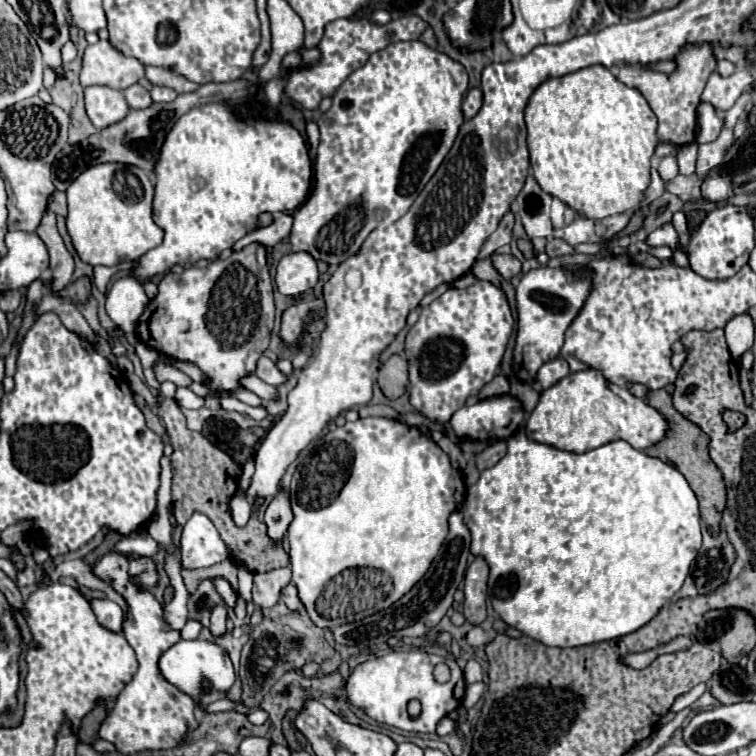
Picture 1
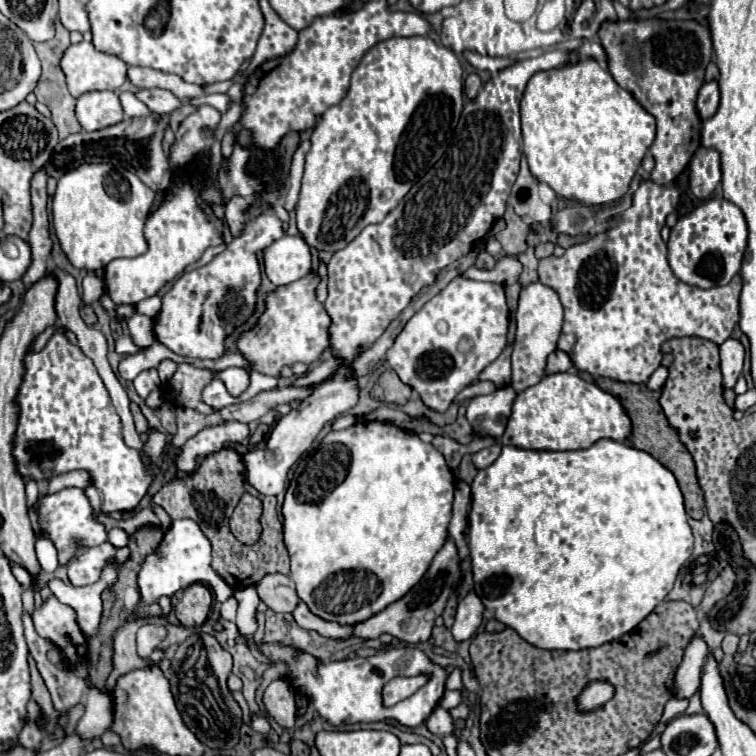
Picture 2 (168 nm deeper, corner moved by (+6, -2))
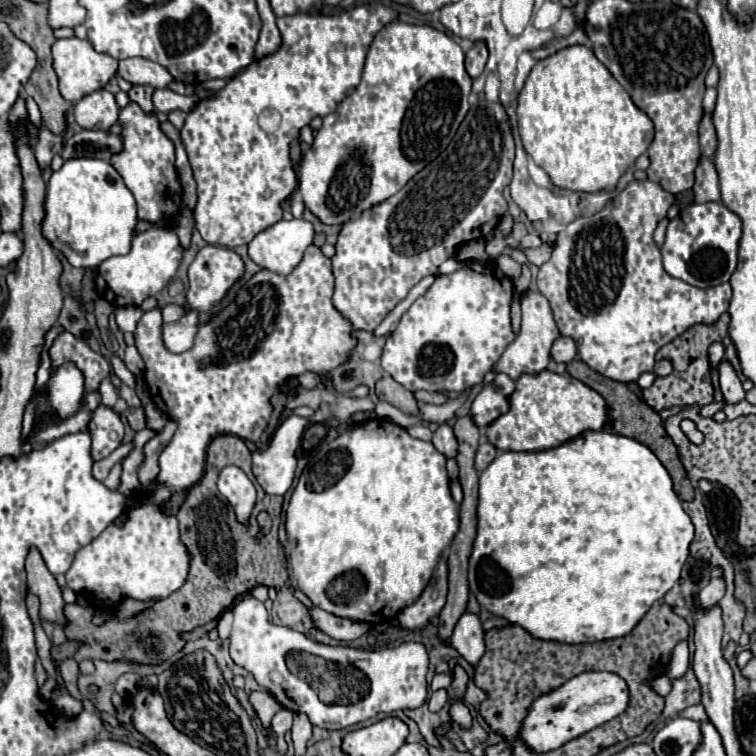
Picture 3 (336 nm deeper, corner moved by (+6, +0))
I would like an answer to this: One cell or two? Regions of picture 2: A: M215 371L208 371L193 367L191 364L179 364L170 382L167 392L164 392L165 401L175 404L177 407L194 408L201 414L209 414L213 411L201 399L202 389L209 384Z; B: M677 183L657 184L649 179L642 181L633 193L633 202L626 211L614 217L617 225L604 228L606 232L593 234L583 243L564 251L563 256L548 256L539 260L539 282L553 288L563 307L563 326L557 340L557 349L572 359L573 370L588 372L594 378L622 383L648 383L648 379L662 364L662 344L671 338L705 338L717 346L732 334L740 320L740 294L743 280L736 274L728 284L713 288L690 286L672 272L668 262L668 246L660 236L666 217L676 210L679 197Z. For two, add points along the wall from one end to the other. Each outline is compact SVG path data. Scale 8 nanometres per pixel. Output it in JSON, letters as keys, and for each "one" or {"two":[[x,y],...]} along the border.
{"A":"one","B":"one"}

